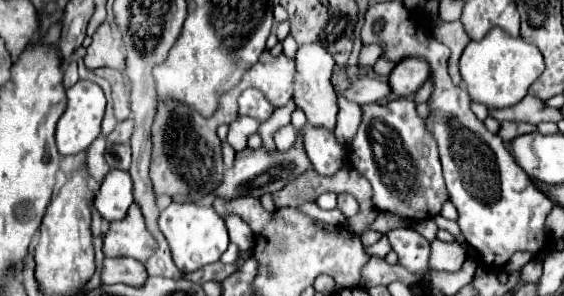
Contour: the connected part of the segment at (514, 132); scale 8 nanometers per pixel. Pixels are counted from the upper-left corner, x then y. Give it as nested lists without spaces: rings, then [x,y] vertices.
[[[501,123],[501,129],[499,129],[499,137],[503,139],[505,145],[509,145],[515,137],[519,135],[525,135],[525,133],[531,133],[535,131],[537,127],[535,125],[519,125],[519,123]]]

